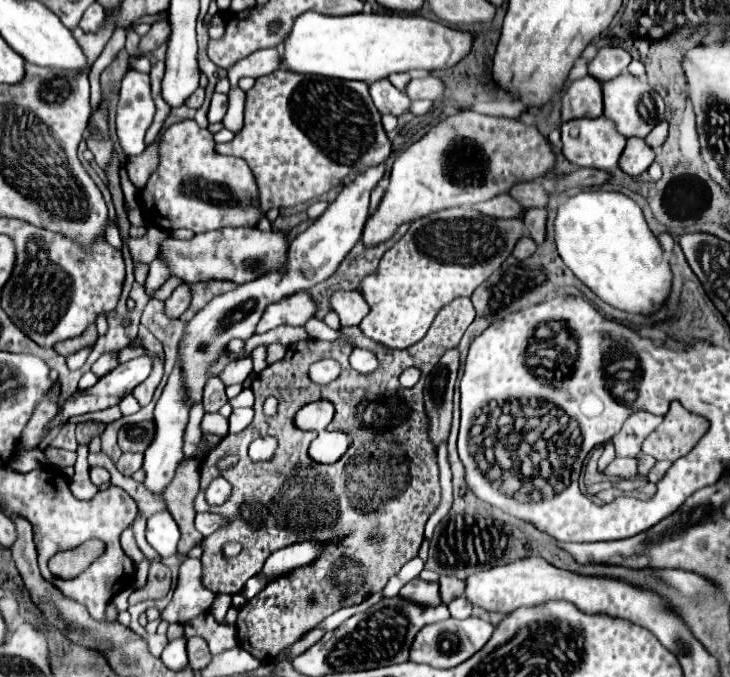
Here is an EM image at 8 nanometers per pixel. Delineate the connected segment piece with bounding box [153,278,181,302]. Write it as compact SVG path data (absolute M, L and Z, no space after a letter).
M169 278L169 280L167 280L167 282L153 294L153 298L155 298L155 300L161 300L161 302L167 300L167 298L171 296L171 292L173 292L179 284L181 284L181 280L173 280L173 278Z

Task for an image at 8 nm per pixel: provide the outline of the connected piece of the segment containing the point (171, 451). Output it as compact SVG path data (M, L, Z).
M177 360L169 380L167 380L167 386L163 388L163 394L161 398L157 400L157 406L155 406L155 416L153 416L153 422L155 422L155 438L153 442L149 444L149 448L145 450L145 460L143 460L143 468L145 468L145 486L151 490L151 492L157 492L161 494L163 488L171 482L171 476L175 474L175 468L177 464L183 460L183 436L185 436L185 428L187 428L187 422L189 422L189 410L191 410L191 400L189 400L189 390L185 386L185 374L181 370L181 364Z

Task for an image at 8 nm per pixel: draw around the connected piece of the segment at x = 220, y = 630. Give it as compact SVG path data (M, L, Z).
M211 614L199 616L199 620L191 620L191 624L185 626L185 636L203 636L209 644L209 650L221 652L231 646L237 646L237 630L235 626L221 626L215 622Z

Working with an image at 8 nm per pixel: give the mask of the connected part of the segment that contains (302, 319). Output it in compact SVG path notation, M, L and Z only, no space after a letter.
M295 292L291 296L285 296L283 300L269 304L255 328L255 334L263 334L271 328L277 328L281 324L289 326L303 326L311 316L315 314L315 304L311 302L307 292Z

